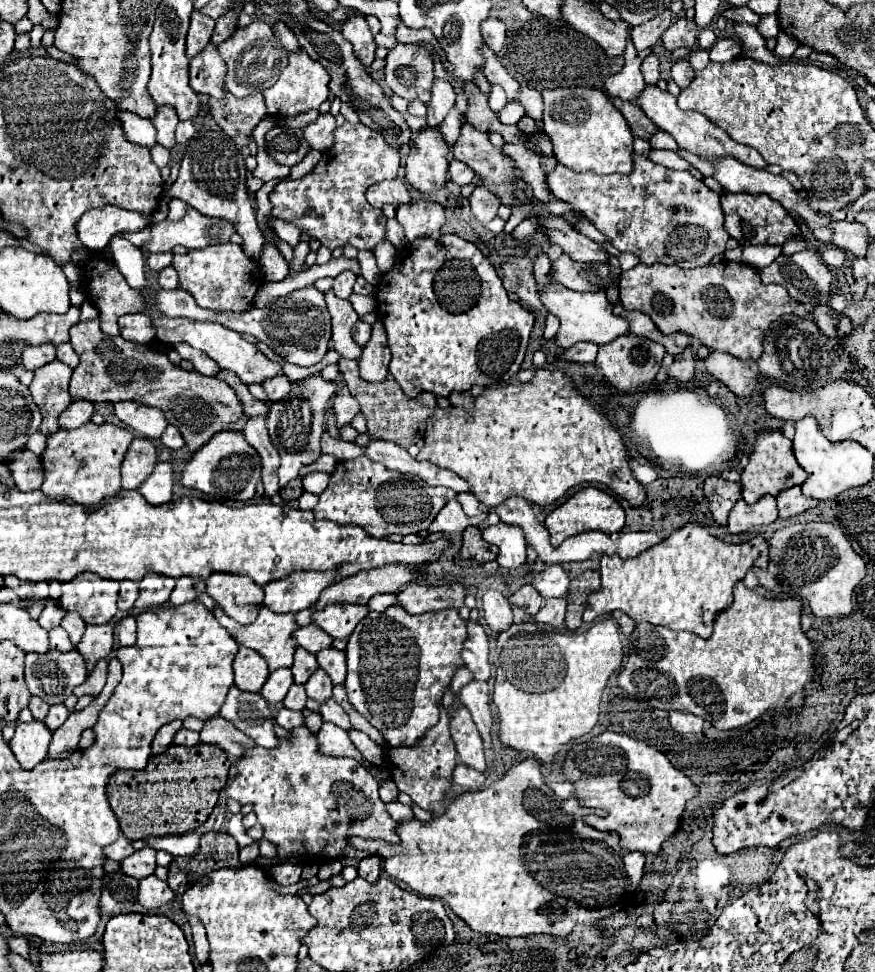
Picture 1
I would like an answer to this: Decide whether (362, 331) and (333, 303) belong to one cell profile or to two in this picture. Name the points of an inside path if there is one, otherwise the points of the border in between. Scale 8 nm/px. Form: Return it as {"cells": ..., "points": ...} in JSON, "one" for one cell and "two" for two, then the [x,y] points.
{"cells":"two","points":[[361,319],[358,319],[358,321],[356,321],[356,324],[353,326],[352,335],[355,339],[355,342],[358,343],[360,347],[363,348]]}

